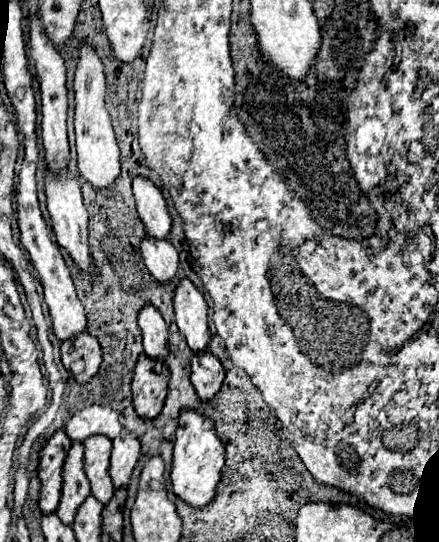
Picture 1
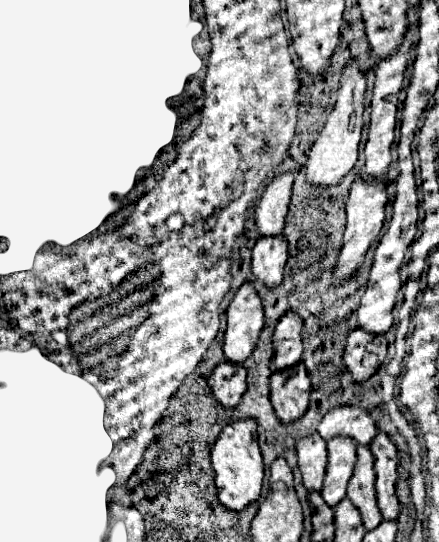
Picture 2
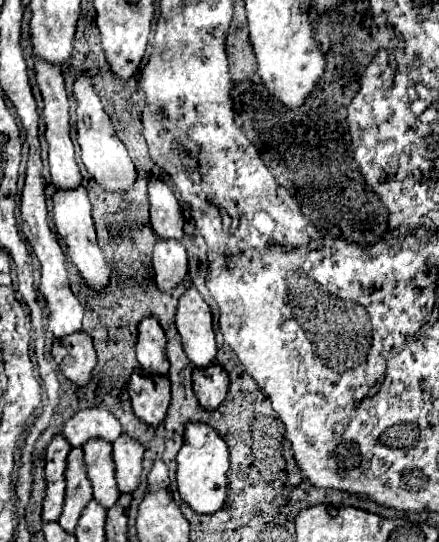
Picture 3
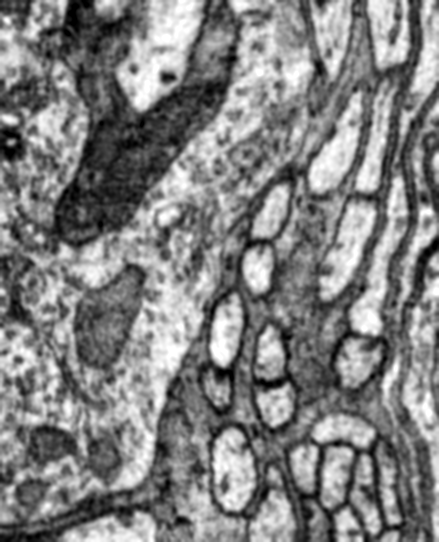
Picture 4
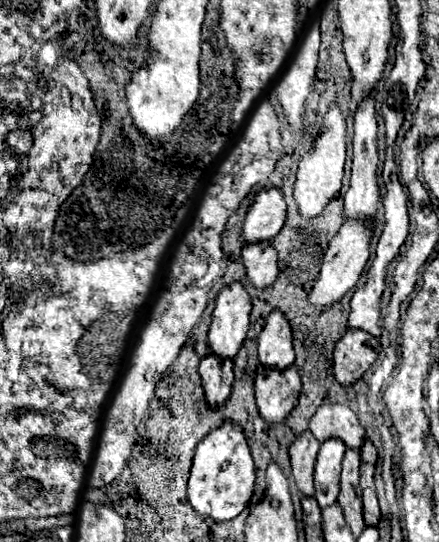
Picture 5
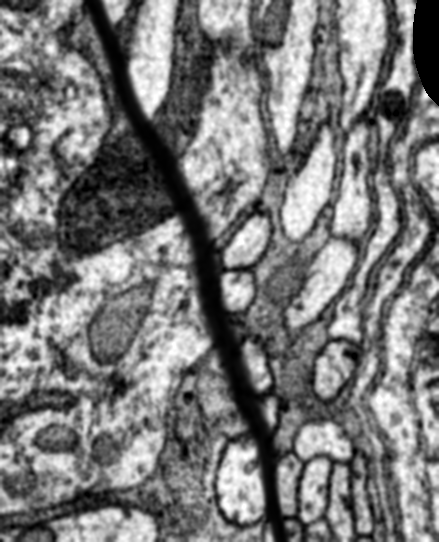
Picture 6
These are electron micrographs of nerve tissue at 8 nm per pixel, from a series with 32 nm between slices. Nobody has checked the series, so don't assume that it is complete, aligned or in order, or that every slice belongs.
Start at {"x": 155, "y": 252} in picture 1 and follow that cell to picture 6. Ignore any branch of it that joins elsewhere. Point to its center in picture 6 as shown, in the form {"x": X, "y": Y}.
{"x": 236, "y": 290}

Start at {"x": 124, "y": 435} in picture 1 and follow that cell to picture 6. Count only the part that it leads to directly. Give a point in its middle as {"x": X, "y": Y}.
{"x": 285, "y": 477}

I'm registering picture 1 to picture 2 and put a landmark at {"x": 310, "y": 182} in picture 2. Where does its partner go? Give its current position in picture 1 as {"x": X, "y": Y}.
{"x": 117, "y": 190}

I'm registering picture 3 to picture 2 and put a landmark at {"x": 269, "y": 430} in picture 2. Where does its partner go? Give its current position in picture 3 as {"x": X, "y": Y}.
{"x": 169, "y": 430}

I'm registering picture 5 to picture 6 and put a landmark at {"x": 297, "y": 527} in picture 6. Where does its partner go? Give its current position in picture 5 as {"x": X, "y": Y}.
{"x": 314, "y": 510}

